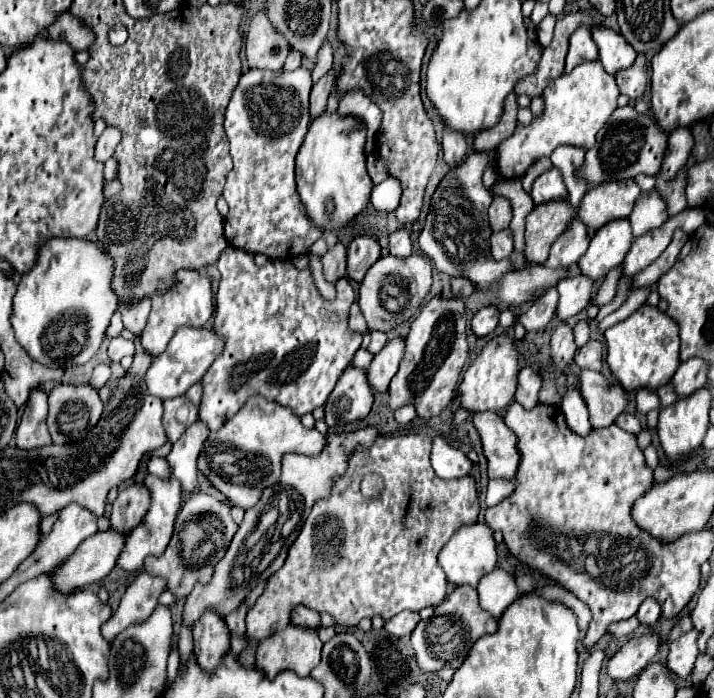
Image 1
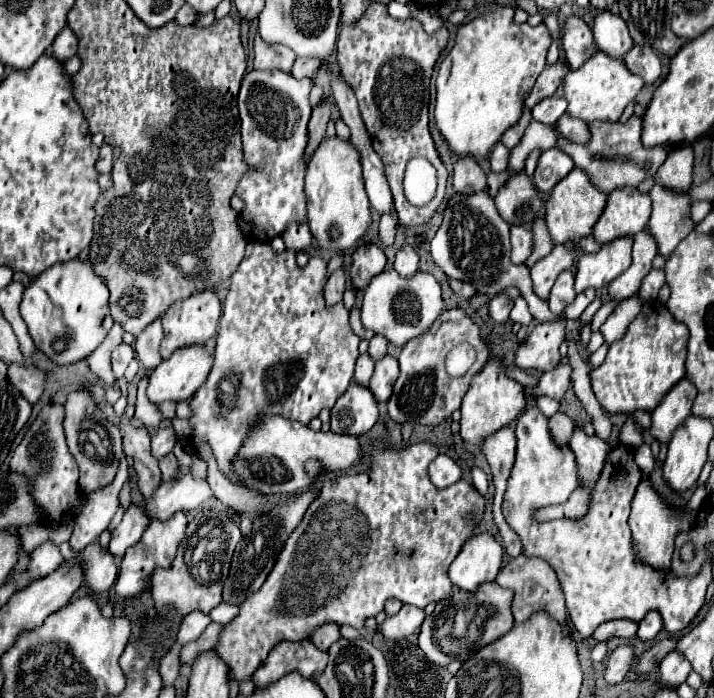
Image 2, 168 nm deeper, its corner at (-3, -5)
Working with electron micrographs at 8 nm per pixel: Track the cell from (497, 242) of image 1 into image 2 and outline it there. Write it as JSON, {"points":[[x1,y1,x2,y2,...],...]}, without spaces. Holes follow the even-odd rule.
{"points":[[533,224,511,226,511,260,515,264,523,264,533,250]]}

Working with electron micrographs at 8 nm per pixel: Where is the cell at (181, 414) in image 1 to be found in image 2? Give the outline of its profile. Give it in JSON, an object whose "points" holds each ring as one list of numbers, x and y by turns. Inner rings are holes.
{"points":[[165,428,165,430,159,430,153,438,151,438,151,454,161,460,165,458,175,446,175,432,173,428]]}

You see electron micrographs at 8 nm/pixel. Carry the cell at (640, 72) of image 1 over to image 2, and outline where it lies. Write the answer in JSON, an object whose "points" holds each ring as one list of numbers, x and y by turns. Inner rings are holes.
{"points":[[633,46,629,54,625,54,627,68,641,76,647,84,653,84,661,76,661,60,651,46]]}

